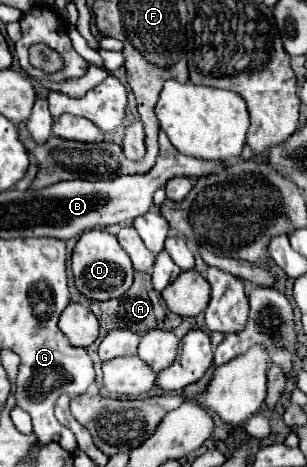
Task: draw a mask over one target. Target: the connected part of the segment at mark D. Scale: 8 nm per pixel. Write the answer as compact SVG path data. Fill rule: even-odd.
M88 230L78 238L72 252L72 272L74 272L76 288L86 298L100 302L122 296L132 286L132 278L134 278L130 258L124 254L116 236L108 234L106 230Z

